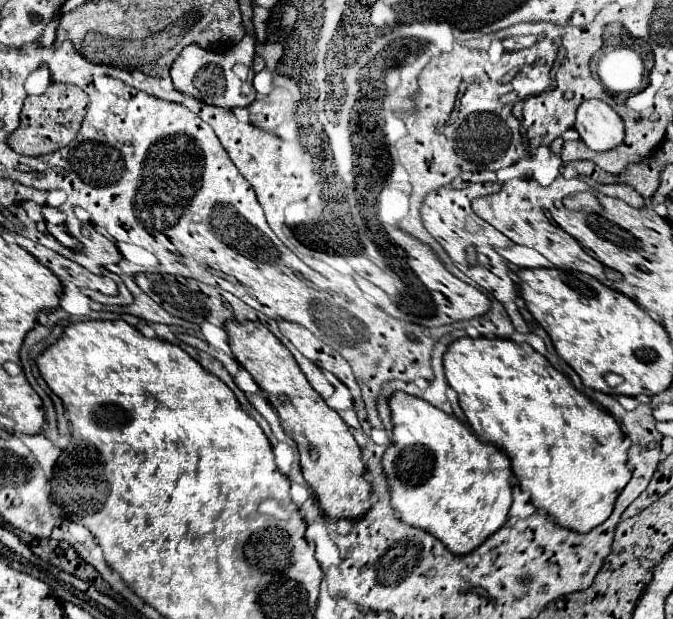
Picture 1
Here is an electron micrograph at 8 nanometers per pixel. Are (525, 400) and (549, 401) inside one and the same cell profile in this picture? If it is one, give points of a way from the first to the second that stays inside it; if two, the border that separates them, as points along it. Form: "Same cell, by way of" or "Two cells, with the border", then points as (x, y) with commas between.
Same cell, by way of (525, 401)

